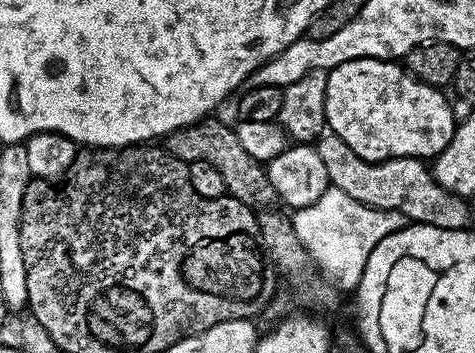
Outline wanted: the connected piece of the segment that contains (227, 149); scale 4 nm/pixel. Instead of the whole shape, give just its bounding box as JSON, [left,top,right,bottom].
[164,119,276,210]

